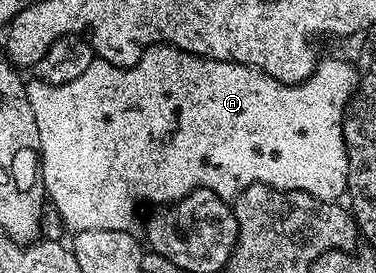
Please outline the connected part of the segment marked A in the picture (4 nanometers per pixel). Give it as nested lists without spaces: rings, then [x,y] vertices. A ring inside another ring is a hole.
[[[158,43],[149,46],[140,54],[139,60],[136,63],[130,64],[128,67],[113,65],[110,61],[102,61],[100,59],[93,59],[89,61],[87,71],[83,71],[83,75],[79,75],[79,79],[71,79],[71,83],[63,83],[62,85],[48,85],[46,81],[39,81],[36,79],[30,80],[25,86],[25,94],[31,103],[31,111],[35,111],[35,127],[39,127],[39,143],[41,144],[41,183],[45,187],[46,198],[53,204],[59,211],[61,222],[65,225],[66,230],[70,234],[82,233],[83,231],[129,231],[134,227],[133,224],[137,221],[137,205],[141,205],[144,201],[150,201],[150,206],[164,207],[175,201],[182,201],[185,196],[191,191],[196,189],[210,189],[215,191],[215,195],[226,199],[235,199],[247,187],[252,185],[270,185],[276,189],[290,189],[291,191],[303,191],[307,195],[311,195],[320,201],[336,202],[337,197],[348,190],[349,184],[347,183],[347,151],[345,150],[345,140],[343,139],[343,127],[341,124],[345,121],[345,110],[349,106],[354,93],[358,87],[358,66],[351,60],[344,61],[341,57],[329,57],[326,59],[318,60],[316,71],[308,77],[307,80],[302,81],[300,85],[284,85],[282,81],[277,81],[271,75],[267,75],[261,69],[252,69],[249,65],[241,65],[237,61],[217,61],[214,57],[200,57],[197,53],[188,53],[182,49],[177,49],[168,43]]]

